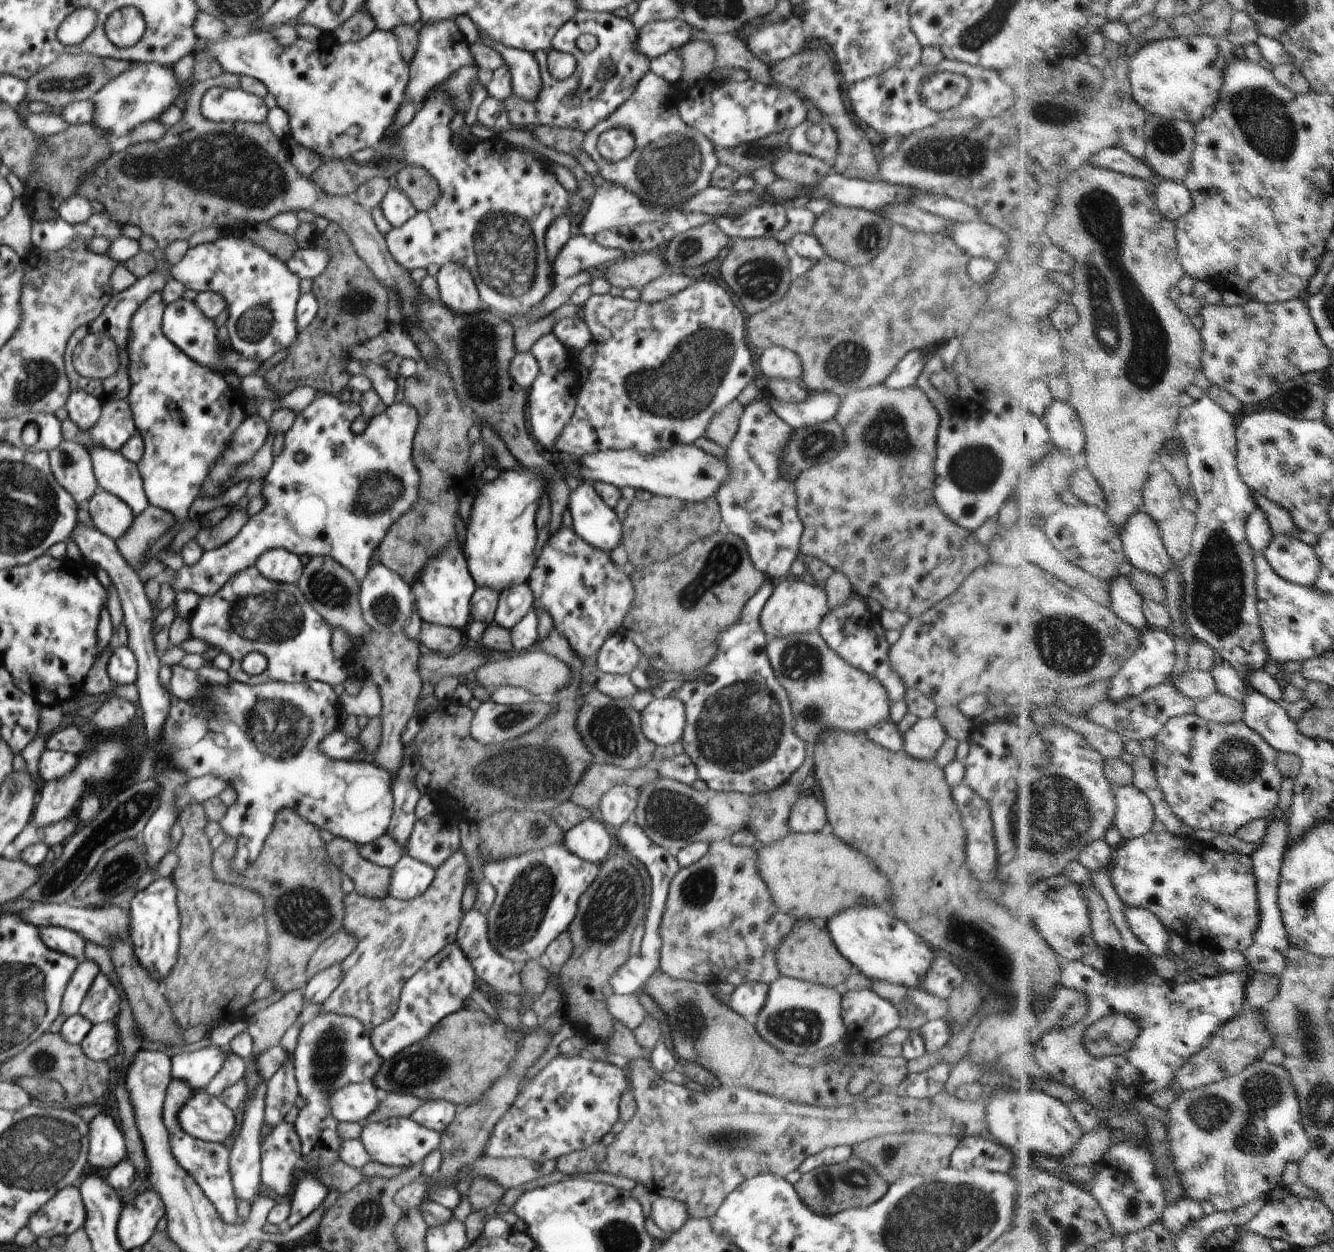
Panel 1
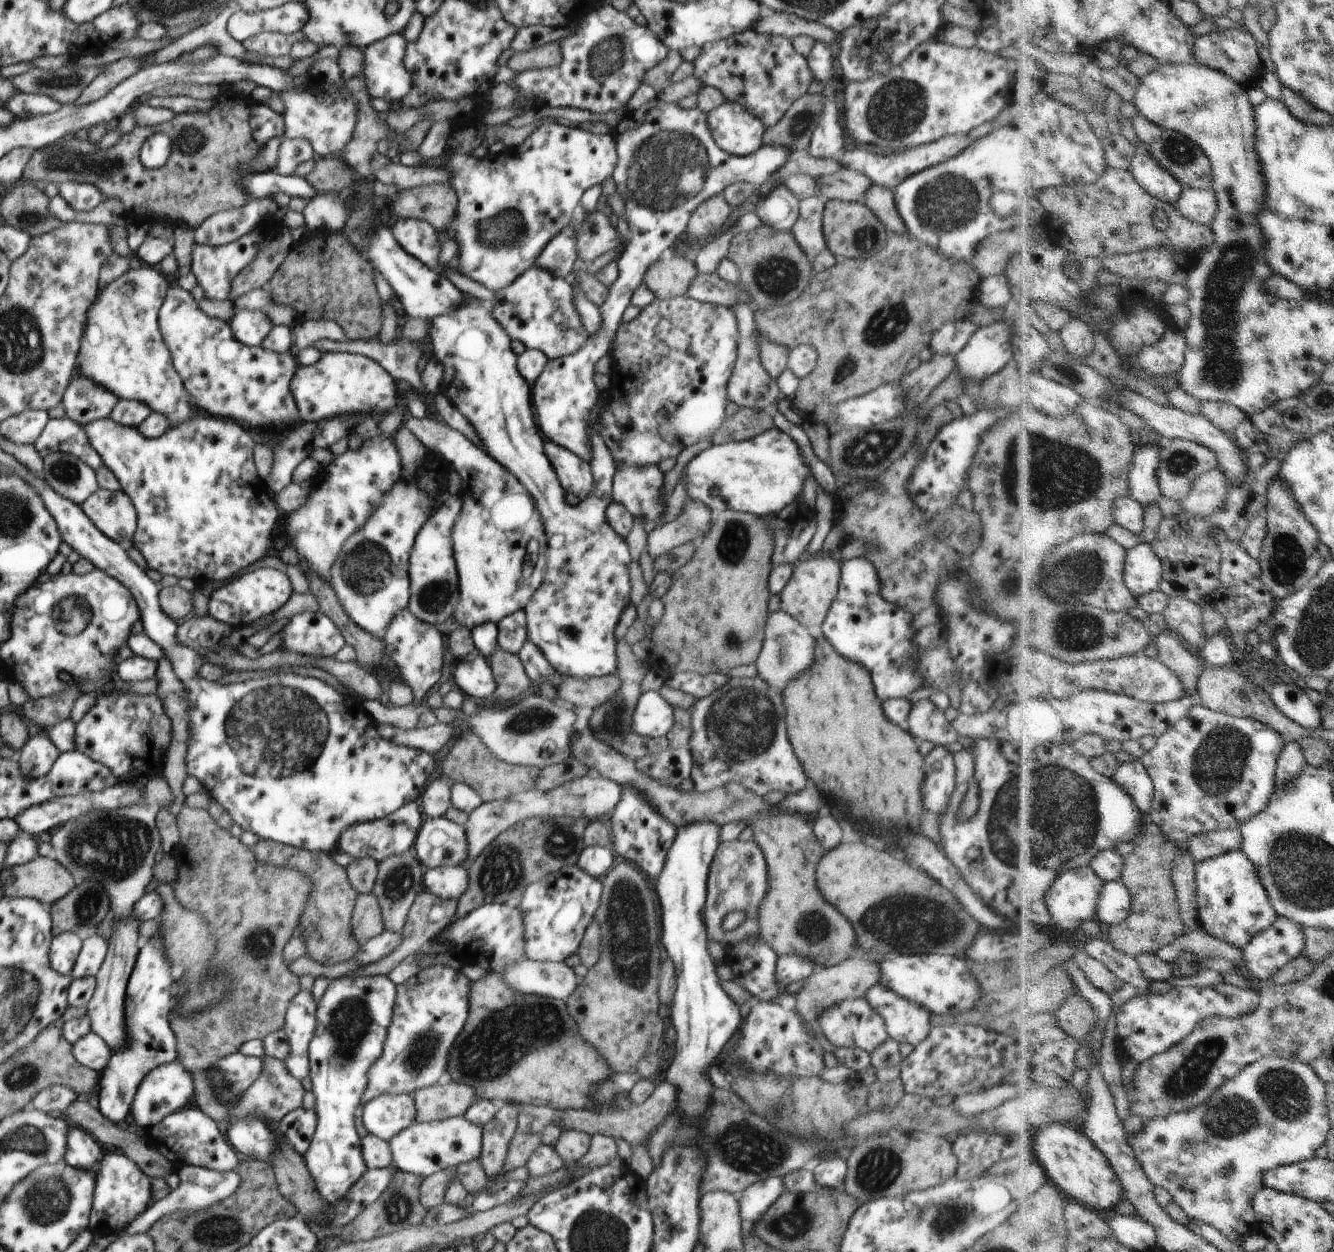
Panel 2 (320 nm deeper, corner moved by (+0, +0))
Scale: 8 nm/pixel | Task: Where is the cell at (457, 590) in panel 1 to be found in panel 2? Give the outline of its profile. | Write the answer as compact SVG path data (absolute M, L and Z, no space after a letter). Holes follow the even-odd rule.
M443 492L441 505L430 515L416 535L409 556L409 583L411 595L407 609L420 620L434 626L452 616L458 604L458 573L453 553L453 526L460 514L463 500L460 494Z

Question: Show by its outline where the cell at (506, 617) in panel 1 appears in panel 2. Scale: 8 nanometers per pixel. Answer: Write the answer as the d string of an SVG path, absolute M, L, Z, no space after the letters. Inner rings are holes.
M523 610L508 615L497 622L497 641L499 648L512 654L519 654L519 650L527 639L526 617Z

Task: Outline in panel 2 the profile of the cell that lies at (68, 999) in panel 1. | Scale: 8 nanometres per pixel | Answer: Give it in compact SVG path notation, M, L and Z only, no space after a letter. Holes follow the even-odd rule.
M100 933L85 939L70 974L72 978L95 977L104 962L107 952L107 940Z

